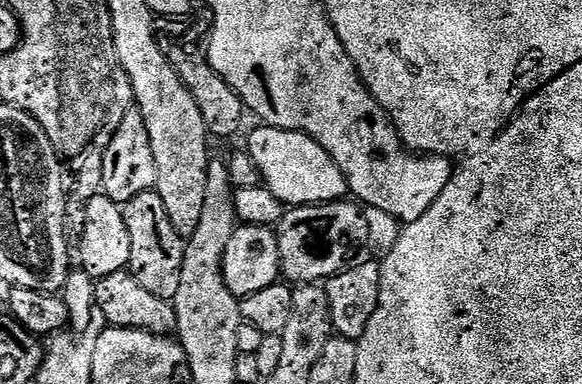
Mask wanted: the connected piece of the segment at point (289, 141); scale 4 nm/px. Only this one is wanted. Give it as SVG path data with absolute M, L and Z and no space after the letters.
M257 126L249 136L247 151L255 166L259 166L264 187L269 188L271 194L275 194L275 198L287 206L302 208L308 204L331 204L350 195L343 170L339 170L331 154L327 154L327 150L323 150L323 146L319 146L319 142L307 134Z

